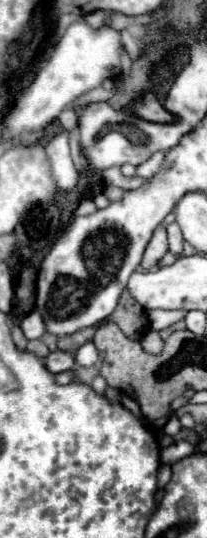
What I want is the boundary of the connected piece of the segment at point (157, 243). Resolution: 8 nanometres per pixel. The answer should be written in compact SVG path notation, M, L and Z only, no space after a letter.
M161 224L159 228L155 228L153 238L149 240L149 244L145 248L141 268L143 270L149 270L149 268L157 266L157 262L163 258L165 252L167 252L167 234L165 234L165 224Z

